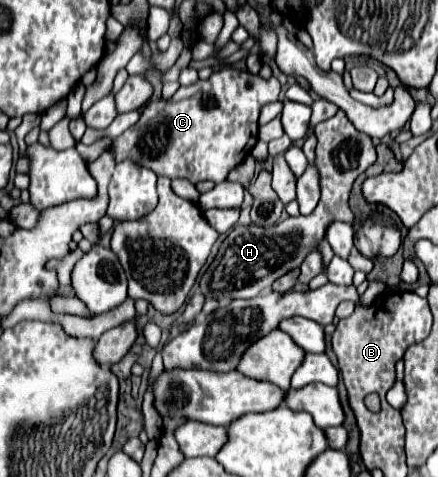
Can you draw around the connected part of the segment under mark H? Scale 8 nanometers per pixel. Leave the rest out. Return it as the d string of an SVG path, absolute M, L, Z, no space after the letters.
M339 111L333 119L327 119L315 127L317 135L317 169L321 175L321 201L311 215L287 217L273 227L257 225L235 225L231 233L221 243L207 275L201 277L199 289L207 299L217 299L219 303L229 303L233 299L251 299L259 291L267 289L281 275L299 267L307 253L317 251L319 241L325 239L327 225L331 221L353 223L353 211L349 207L349 195L353 181L377 159L375 145L371 137L359 133L355 125Z

